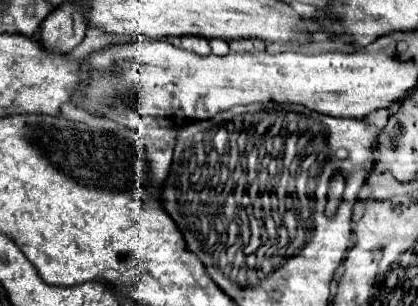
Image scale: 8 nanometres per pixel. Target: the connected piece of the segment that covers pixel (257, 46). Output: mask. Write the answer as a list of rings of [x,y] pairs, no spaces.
[[[240,39],[240,41],[232,41],[228,45],[236,53],[262,53],[262,51],[266,51],[266,45],[258,39]]]

